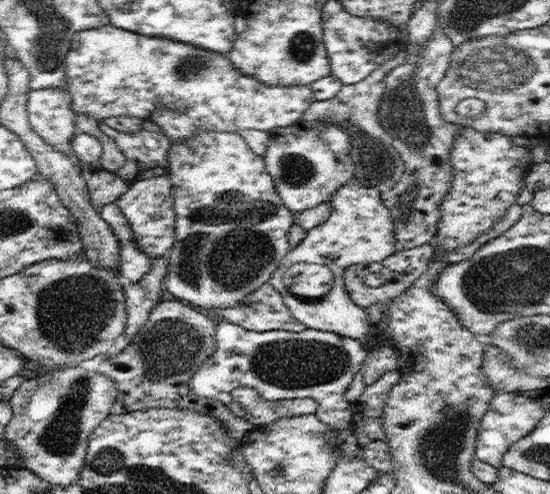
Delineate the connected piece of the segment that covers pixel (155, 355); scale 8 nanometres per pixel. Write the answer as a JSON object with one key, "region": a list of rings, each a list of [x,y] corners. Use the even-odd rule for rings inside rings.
{"region":[[[176,299],[159,302],[127,347],[112,359],[107,358],[101,362],[98,367],[97,372],[110,377],[118,387],[119,393],[110,414],[124,414],[147,408],[197,410],[200,414],[220,419],[232,440],[239,442],[251,431],[255,431],[251,423],[237,417],[223,402],[195,396],[191,391],[190,379],[193,374],[215,353],[216,324],[207,315]]]}

